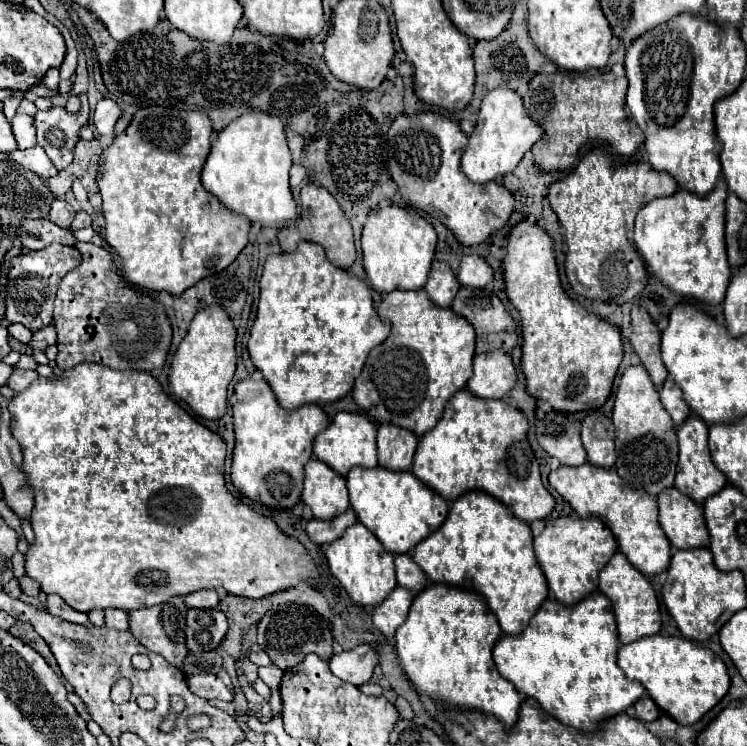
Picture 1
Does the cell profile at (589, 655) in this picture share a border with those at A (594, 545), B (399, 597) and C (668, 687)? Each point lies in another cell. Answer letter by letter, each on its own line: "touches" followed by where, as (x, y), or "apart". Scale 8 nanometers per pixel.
A: touches (572, 604)
B: apart
C: touches (626, 676)

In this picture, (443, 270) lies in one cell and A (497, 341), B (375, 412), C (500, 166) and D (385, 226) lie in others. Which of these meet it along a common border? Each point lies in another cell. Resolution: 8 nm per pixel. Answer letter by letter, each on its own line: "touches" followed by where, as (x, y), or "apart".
A: touches (455, 296)
B: touches (432, 302)
C: apart
D: touches (429, 273)

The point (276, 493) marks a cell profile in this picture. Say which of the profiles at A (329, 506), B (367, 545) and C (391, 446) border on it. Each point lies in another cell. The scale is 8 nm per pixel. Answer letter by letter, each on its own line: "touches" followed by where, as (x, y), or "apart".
A: touches (303, 479)
B: apart
C: apart

